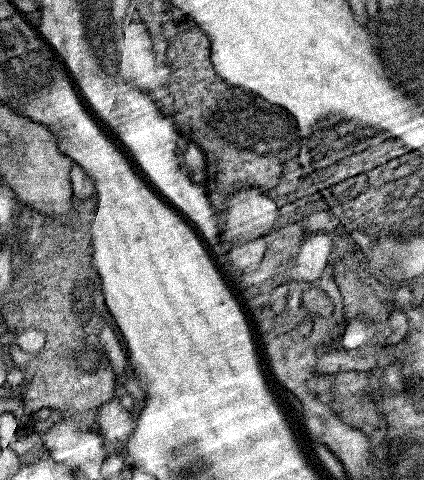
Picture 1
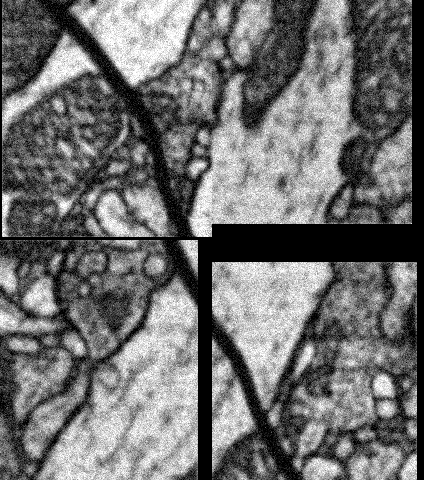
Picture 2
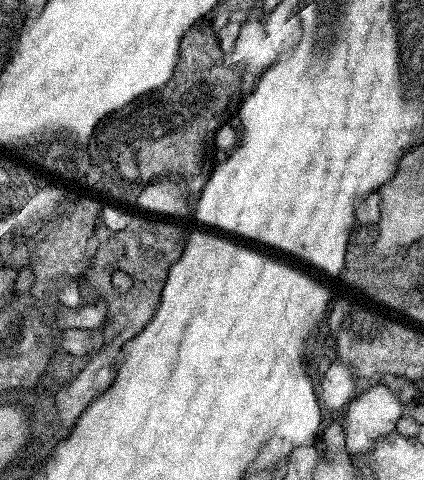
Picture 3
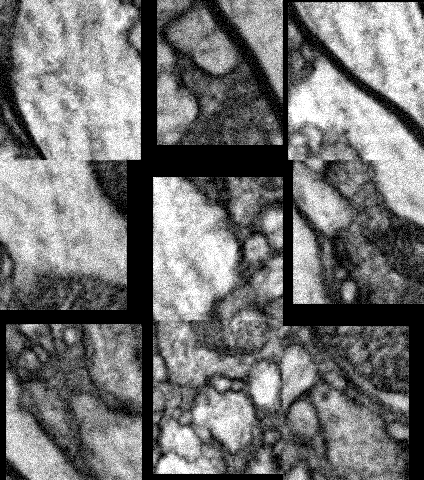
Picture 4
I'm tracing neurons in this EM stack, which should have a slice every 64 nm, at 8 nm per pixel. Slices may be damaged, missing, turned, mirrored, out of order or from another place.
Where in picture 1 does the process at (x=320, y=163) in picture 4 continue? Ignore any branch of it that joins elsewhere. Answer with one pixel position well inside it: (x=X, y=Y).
(x=160, y=45)

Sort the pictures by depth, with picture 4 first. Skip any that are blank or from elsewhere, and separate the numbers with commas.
4, 3, 1, 2

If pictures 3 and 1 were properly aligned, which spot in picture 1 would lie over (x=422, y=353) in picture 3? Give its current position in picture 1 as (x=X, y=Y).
(x=34, y=362)

